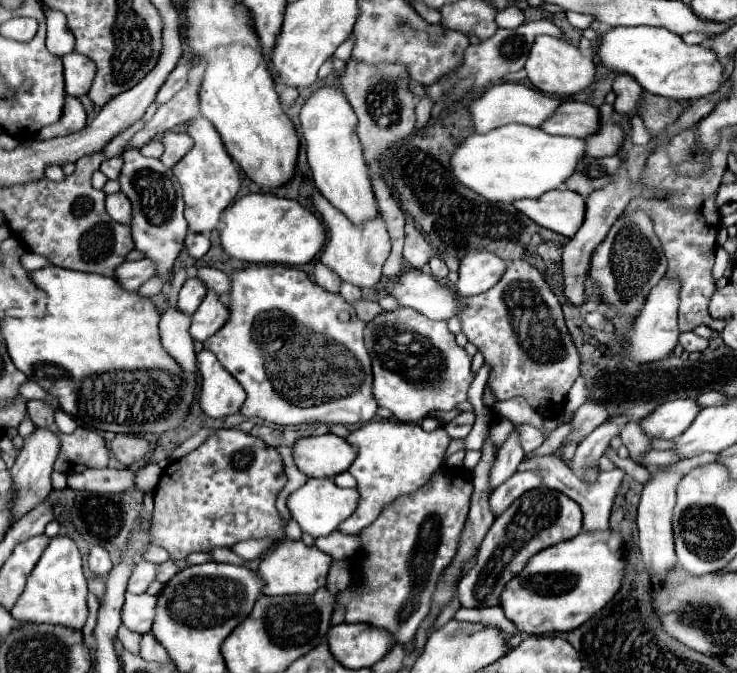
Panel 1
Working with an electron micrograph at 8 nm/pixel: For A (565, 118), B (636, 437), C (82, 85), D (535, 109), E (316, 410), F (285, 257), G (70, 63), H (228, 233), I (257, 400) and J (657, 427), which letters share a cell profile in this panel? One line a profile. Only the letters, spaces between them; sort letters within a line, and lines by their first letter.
A
B
C G
D
E I
F H
J

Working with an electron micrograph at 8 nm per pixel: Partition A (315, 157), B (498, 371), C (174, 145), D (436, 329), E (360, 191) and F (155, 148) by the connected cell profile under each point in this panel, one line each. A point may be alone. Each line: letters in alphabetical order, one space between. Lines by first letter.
A E
B
C
D
F

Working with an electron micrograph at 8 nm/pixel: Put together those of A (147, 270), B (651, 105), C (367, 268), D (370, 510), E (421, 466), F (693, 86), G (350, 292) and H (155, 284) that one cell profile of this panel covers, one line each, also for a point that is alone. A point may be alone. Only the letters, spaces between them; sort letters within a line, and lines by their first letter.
A
B
C
D E
F
G
H

